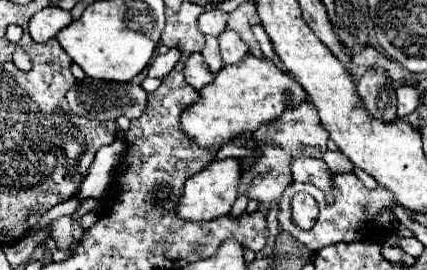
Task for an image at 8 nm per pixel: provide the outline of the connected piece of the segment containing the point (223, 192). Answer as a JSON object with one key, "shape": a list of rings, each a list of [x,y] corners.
{"shape":[[[227,157],[227,159],[211,161],[201,173],[193,175],[185,183],[185,193],[177,207],[179,217],[187,219],[187,221],[211,221],[211,219],[229,215],[229,211],[237,199],[239,177],[241,177],[241,159]]]}

